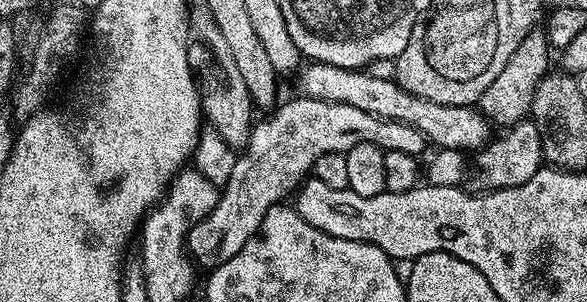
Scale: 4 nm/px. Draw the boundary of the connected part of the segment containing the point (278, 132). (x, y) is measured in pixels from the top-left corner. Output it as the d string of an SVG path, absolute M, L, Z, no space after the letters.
M304 95L297 97L295 101L282 100L272 112L262 116L265 117L262 121L260 118L254 124L249 133L249 144L238 156L235 167L231 167L231 179L227 179L220 190L213 210L191 227L187 253L205 271L216 269L243 251L245 244L260 229L269 208L286 200L289 180L292 177L304 178L319 155L344 154L351 147L369 143L386 151L399 151L420 158L421 152L427 148L424 135L402 121L367 115L367 111L359 111L359 107L347 103L319 101Z

